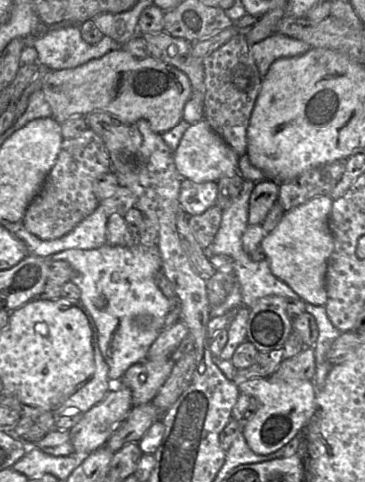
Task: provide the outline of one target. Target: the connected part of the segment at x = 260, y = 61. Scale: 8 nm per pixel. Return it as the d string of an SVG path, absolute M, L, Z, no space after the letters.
M272 34L269 37L249 47L251 55L263 80L270 66L279 58L288 58L302 55L311 49L307 43L281 34Z

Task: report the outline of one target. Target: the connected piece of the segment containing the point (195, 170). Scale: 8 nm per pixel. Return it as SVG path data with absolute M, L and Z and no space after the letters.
M206 120L198 121L189 126L176 151L173 152L173 156L175 166L182 179L188 179L196 183L217 182L222 177L239 172L239 156L212 130Z

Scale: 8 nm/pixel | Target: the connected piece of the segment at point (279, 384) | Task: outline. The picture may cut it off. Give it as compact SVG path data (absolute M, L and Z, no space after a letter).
M258 377L237 383L240 392L255 396L259 401L258 410L244 421L242 427L242 433L253 452L271 454L305 429L315 408L316 388L312 380L284 381L273 377Z

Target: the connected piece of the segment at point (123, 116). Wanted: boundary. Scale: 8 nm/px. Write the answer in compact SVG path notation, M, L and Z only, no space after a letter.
M123 49L73 69L49 71L41 90L51 107L51 118L59 124L72 117L104 112L124 125L131 126L144 119L157 134L171 130L182 120L185 103L191 95L189 79L183 72L151 55L135 58Z

